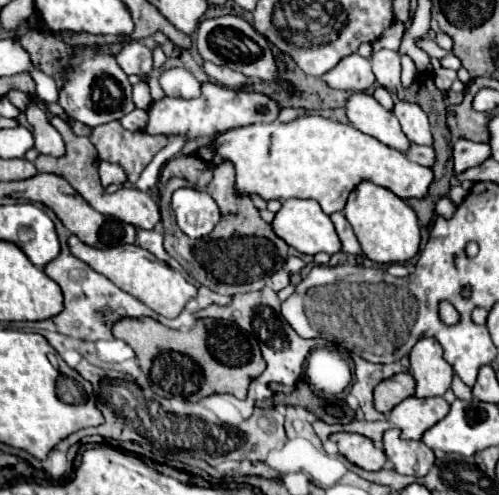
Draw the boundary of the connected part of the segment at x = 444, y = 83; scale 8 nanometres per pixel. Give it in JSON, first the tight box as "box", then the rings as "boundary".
{"box":[433,68,457,92],"boundary":[[[437,68],[433,70],[433,80],[435,80],[435,86],[441,90],[441,92],[447,92],[451,88],[451,82],[457,78],[457,72],[455,70],[447,70],[447,68]]]}

